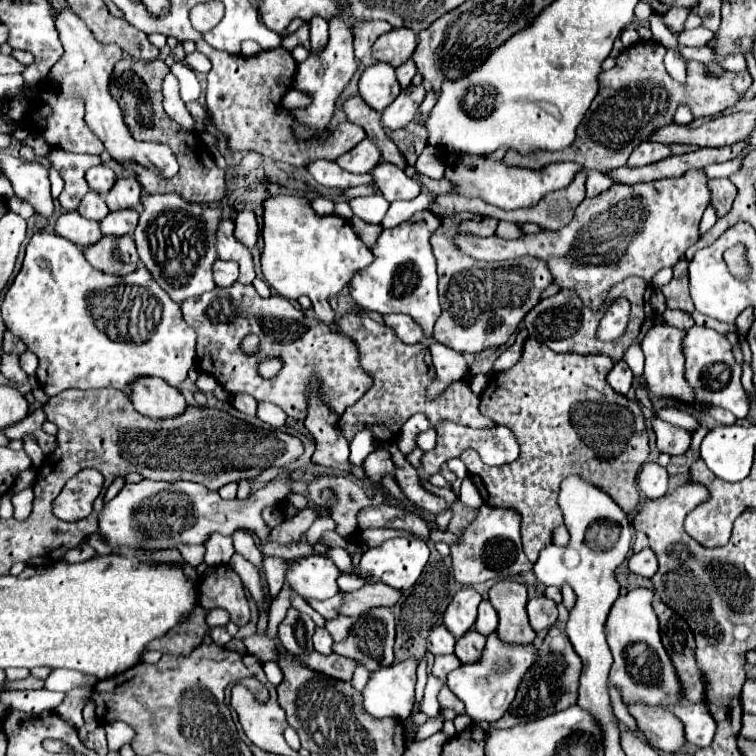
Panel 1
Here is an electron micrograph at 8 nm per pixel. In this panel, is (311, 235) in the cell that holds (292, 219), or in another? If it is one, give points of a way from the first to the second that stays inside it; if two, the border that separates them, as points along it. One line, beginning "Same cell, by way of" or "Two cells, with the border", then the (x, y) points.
Same cell, by way of (294, 225)

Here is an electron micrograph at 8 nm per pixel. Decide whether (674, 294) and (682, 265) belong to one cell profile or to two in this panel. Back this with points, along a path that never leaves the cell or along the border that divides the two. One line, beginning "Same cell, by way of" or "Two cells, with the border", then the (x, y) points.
Same cell, by way of (683, 280)

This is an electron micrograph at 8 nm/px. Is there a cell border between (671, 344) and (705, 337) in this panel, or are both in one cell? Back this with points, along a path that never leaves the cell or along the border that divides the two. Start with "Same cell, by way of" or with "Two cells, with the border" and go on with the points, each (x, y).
Two cells, with the border (686, 331), (686, 335), (682, 340), (682, 352), (685, 358), (683, 377), (687, 385), (690, 385), (694, 391), (696, 404)

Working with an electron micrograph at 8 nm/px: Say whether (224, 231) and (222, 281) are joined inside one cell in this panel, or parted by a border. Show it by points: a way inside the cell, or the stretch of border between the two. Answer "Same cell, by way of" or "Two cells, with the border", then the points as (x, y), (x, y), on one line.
Two cells, with the border (218, 259), (236, 261), (239, 264), (238, 281)

